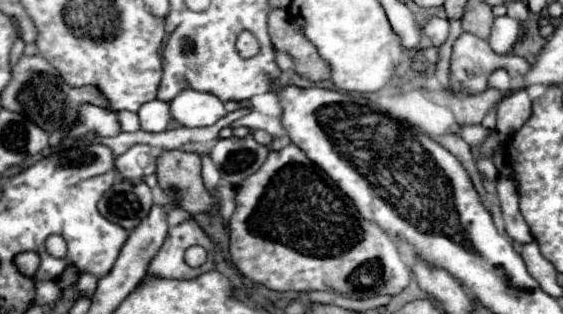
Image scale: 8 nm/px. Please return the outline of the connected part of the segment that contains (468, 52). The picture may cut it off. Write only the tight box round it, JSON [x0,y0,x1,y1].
[450,32,530,94]

